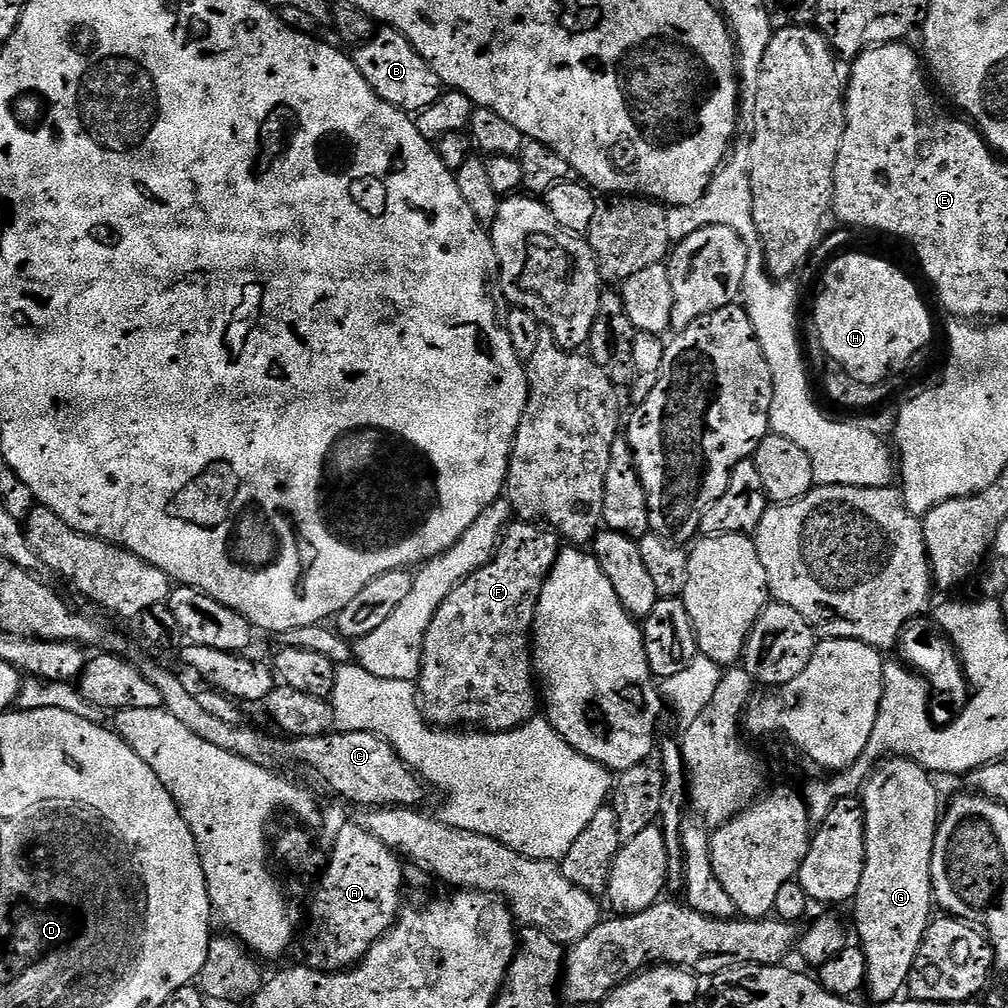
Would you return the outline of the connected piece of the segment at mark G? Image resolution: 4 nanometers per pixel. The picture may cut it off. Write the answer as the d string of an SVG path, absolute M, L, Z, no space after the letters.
M892 756L879 761L878 767L865 780L862 789L862 803L864 806L864 833L866 834L866 862L862 870L862 886L858 886L858 894L854 901L856 907L856 932L860 935L859 947L864 949L864 963L866 965L866 992L869 992L877 1005L884 1005L888 1000L897 999L905 991L908 983L908 975L914 966L914 958L918 958L918 950L922 946L922 938L926 934L928 925L933 919L934 897L932 894L932 855L934 854L934 838L936 837L936 827L940 825L942 815L942 803L940 796L936 793L936 784L932 780L928 769L917 764L911 758L903 756Z

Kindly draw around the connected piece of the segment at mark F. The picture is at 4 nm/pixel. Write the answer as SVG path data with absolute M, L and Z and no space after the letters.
M517 519L509 523L500 538L500 544L492 555L492 561L478 570L474 570L442 602L438 608L438 614L434 616L434 622L430 624L430 630L426 632L424 639L424 661L420 664L418 677L418 696L422 701L422 711L429 721L436 726L479 726L490 732L508 732L512 728L519 728L526 721L537 715L538 708L538 681L534 675L532 666L532 627L534 626L534 614L538 610L538 598L542 594L542 586L554 566L562 547L561 537L557 536L551 528L541 526L536 522Z

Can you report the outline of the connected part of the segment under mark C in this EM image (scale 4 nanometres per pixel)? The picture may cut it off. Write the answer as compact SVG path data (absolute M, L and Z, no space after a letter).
M140 652L131 654L130 660L160 691L163 707L174 714L178 722L182 722L188 730L194 730L194 734L198 734L200 738L222 746L222 750L230 750L230 754L238 754L263 768L280 766L276 764L301 764L302 767L317 772L338 795L345 796L352 804L416 808L424 800L424 781L396 753L394 746L390 746L390 742L386 742L378 734L333 730L320 736L289 738L283 734L271 736L270 733L259 732L256 728L244 728L245 726L224 722L217 715L209 714L200 704L199 695L195 691L192 693L166 665L159 664Z

